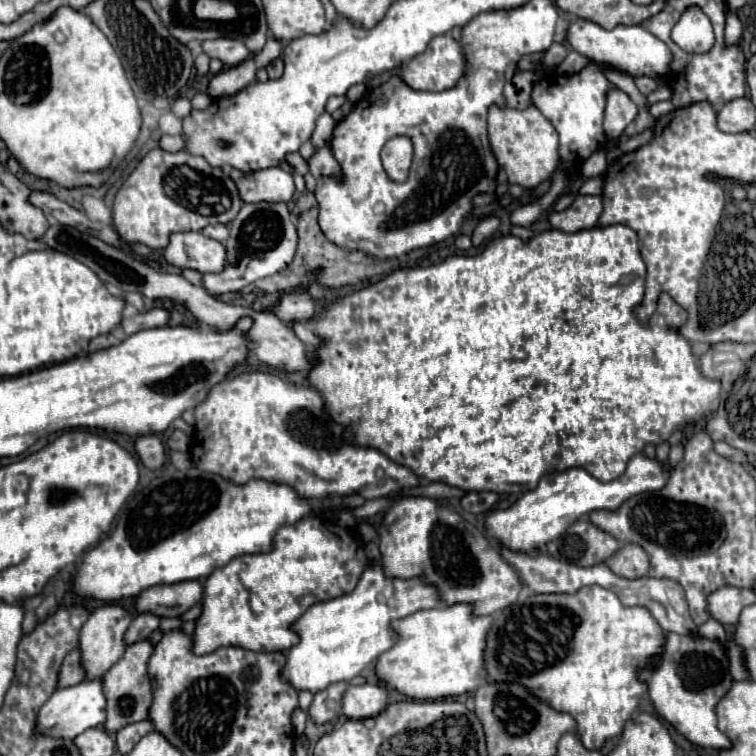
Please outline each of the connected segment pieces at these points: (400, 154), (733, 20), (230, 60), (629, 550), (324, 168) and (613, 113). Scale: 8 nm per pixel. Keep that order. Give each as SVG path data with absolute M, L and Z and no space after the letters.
M394 136L382 148L382 166L390 180L404 182L414 158L414 144L406 136Z
M728 14L726 16L726 36L724 40L728 44L736 44L742 36L742 20L738 18L738 14Z
M216 38L216 40L206 40L202 44L202 50L210 58L218 58L226 66L238 66L240 62L250 58L250 50L244 46L244 42L234 40L234 38Z
M624 544L614 556L604 562L614 574L622 578L640 578L648 574L648 554L636 544Z
M318 148L318 150L316 150L316 154L308 160L308 166L310 166L310 174L312 174L314 178L328 176L328 178L342 180L340 164L338 164L338 162L336 162L336 158L332 156L330 148Z
M610 88L606 94L606 112L604 112L604 132L610 140L618 140L626 126L636 118L638 106L628 98L626 92Z

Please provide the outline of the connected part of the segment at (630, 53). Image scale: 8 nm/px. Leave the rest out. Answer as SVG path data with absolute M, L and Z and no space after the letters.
M574 18L574 20L570 20L568 30L566 30L566 42L578 54L584 54L596 62L606 62L634 78L636 76L658 78L658 76L666 74L668 62L672 60L672 52L668 50L668 46L664 46L664 42L660 42L656 36L648 34L648 30L644 26L616 26L608 32L594 22Z

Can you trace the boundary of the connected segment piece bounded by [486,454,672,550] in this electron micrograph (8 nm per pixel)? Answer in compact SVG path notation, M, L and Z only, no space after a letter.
M636 454L628 462L626 472L612 482L600 482L582 468L548 474L534 490L526 492L510 508L488 512L486 530L498 542L504 542L504 546L508 546L510 550L536 550L540 544L556 540L572 522L588 516L592 510L618 510L632 496L662 490L670 474L672 468L668 466L668 462L648 458L646 454Z

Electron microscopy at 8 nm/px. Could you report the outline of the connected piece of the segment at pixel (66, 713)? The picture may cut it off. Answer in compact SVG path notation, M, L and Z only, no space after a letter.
M100 680L80 682L70 688L56 690L48 702L38 710L36 718L36 734L38 736L52 736L52 738L74 738L88 728L96 728L106 718L106 700L102 694Z

